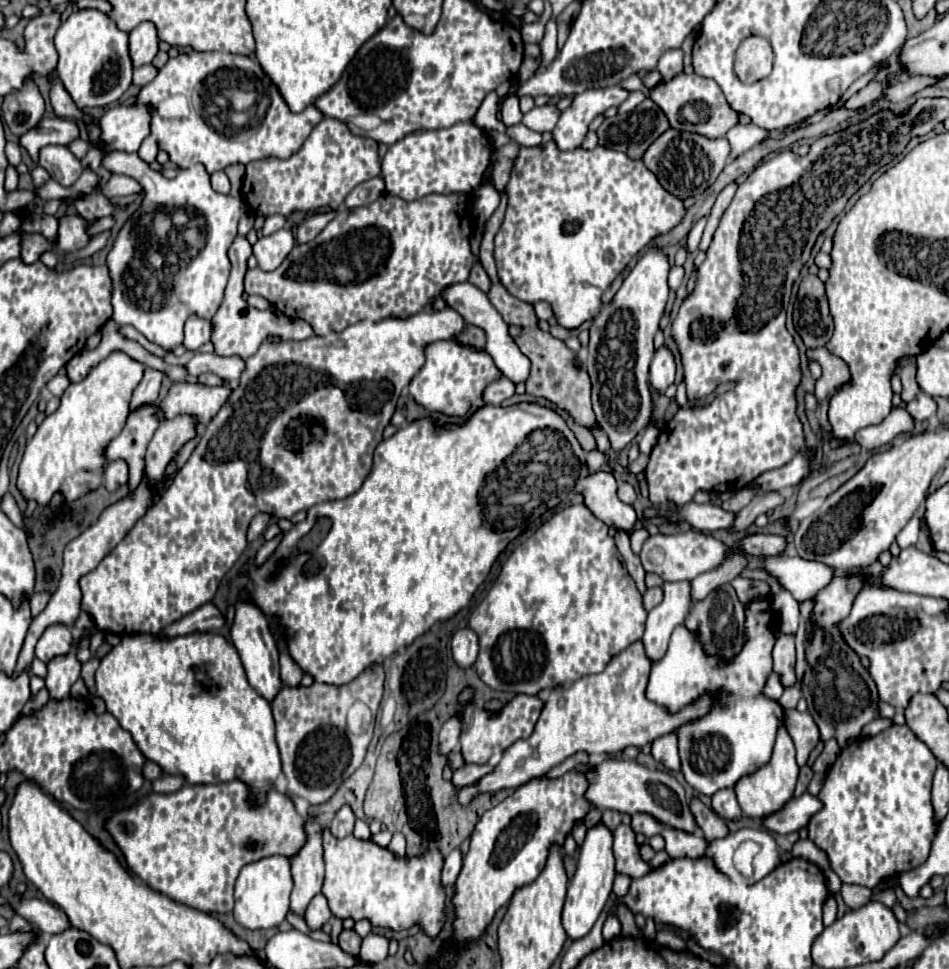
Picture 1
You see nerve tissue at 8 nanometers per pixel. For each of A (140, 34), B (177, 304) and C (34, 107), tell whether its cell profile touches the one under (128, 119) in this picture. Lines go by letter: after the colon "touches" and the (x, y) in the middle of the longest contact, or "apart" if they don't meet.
A: apart
B: touches (121, 150)
C: apart

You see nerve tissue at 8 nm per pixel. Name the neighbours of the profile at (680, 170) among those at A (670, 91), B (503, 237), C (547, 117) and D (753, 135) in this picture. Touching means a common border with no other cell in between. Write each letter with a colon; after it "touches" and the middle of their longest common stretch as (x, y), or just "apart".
A: touches (698, 133)
B: touches (660, 182)
C: apart
D: touches (729, 146)

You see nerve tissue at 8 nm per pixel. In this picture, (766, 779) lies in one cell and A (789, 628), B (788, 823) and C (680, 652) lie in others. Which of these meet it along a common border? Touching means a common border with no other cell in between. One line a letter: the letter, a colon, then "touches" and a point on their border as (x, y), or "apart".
A: apart
B: touches (777, 809)
C: touches (767, 761)

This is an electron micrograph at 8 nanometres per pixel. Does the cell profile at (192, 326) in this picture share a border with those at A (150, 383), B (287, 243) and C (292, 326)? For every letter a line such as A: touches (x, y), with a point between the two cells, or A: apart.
A: apart
B: apart
C: touches (213, 329)

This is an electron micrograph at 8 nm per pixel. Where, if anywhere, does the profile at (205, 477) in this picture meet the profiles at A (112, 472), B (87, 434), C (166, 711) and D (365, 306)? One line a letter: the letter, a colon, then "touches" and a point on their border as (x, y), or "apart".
A: apart
B: apart
C: touches (142, 632)
D: touches (371, 320)

